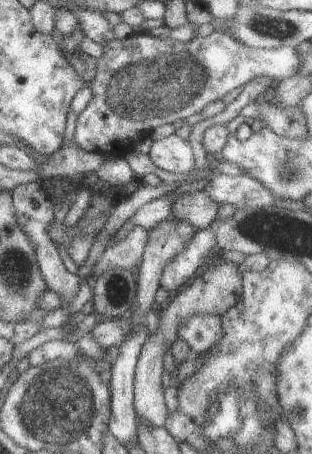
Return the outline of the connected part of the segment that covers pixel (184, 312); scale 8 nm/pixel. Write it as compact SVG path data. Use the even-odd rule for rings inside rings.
M215 257L200 271L198 271L191 281L186 284L180 294L177 294L168 304L165 310L161 311L161 316L157 322L157 328L145 338L143 346L137 356L133 375L133 408L134 415L141 422L147 422L149 428L162 426L168 412L163 403L163 388L161 374L163 372L163 357L169 352L169 346L177 340L177 332L181 324L193 314L210 314L221 316L229 308L235 306L241 296L242 278L239 276L237 264L233 262L223 262Z

